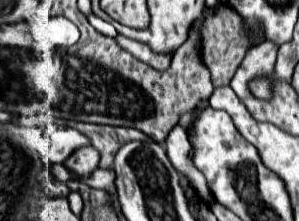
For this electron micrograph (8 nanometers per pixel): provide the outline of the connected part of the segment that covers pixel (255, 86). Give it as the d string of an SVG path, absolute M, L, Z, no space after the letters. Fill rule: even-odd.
M254 80L252 86L250 86L250 90L252 90L258 98L270 98L270 94L272 94L272 86L270 86L268 80Z

